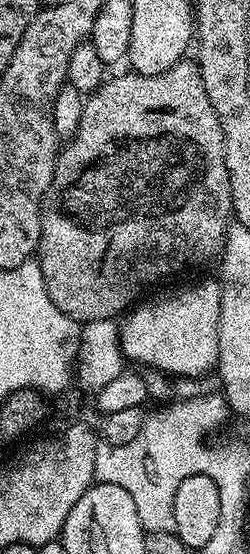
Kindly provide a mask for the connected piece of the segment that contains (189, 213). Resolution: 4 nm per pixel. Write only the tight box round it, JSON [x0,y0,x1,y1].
[36,61,234,324]

